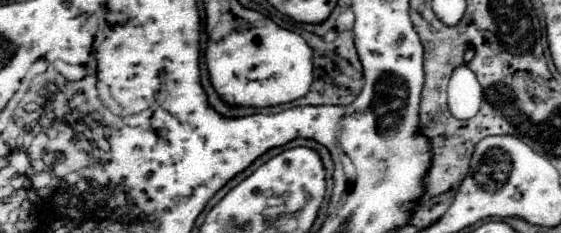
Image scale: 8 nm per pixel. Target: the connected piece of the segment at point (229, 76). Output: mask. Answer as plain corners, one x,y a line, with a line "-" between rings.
266,18
258,28
234,30
206,48
206,66
212,86
228,102
238,106
278,106
302,98
312,84
312,48
306,40

